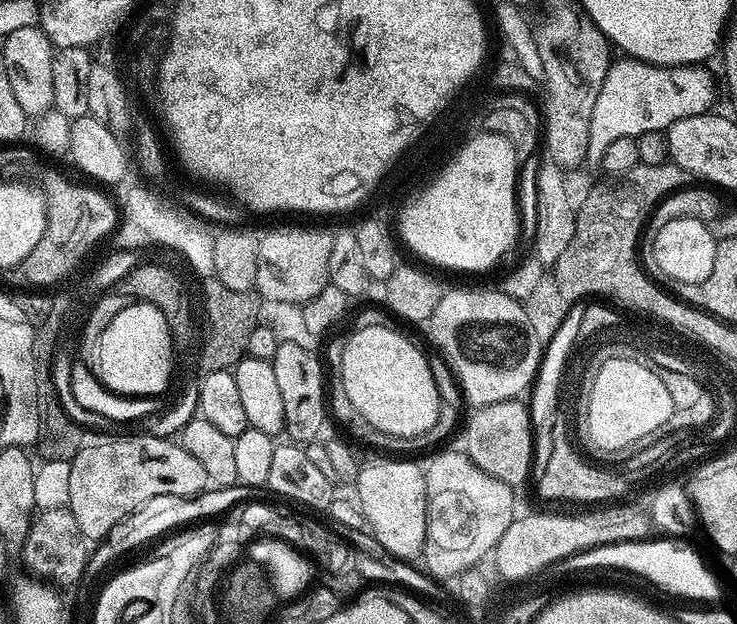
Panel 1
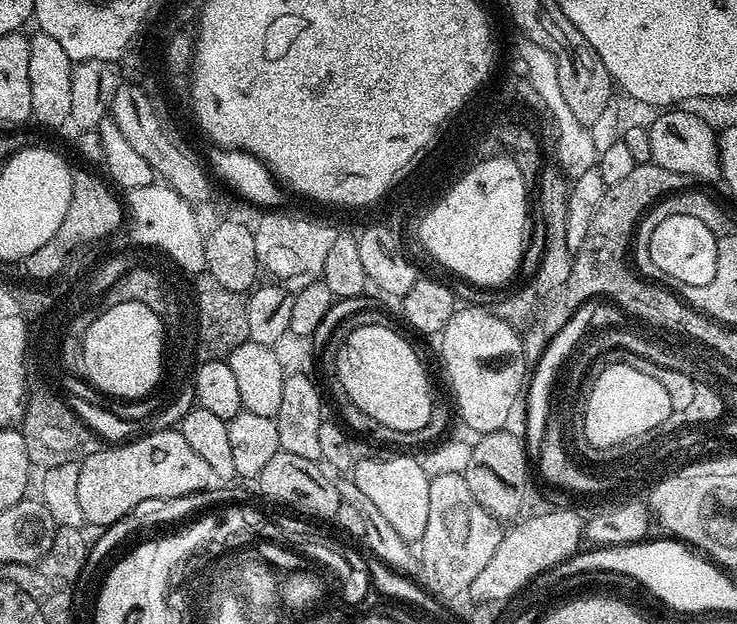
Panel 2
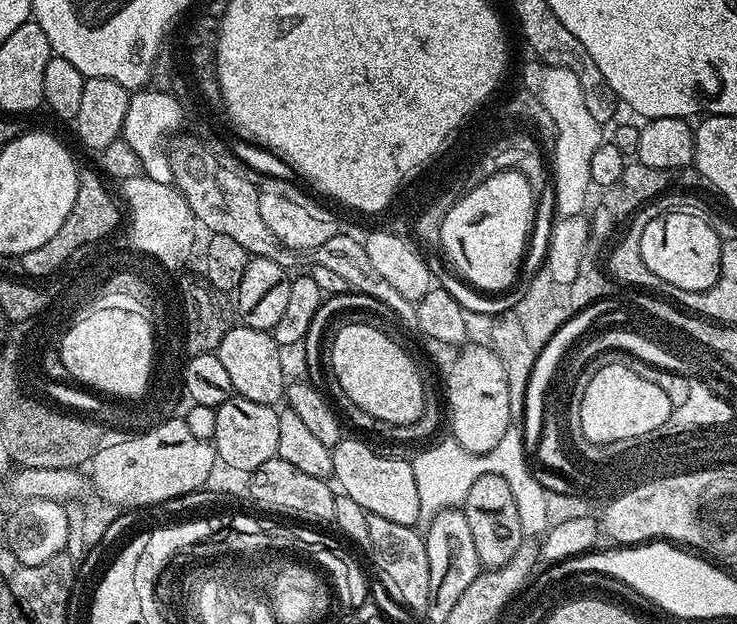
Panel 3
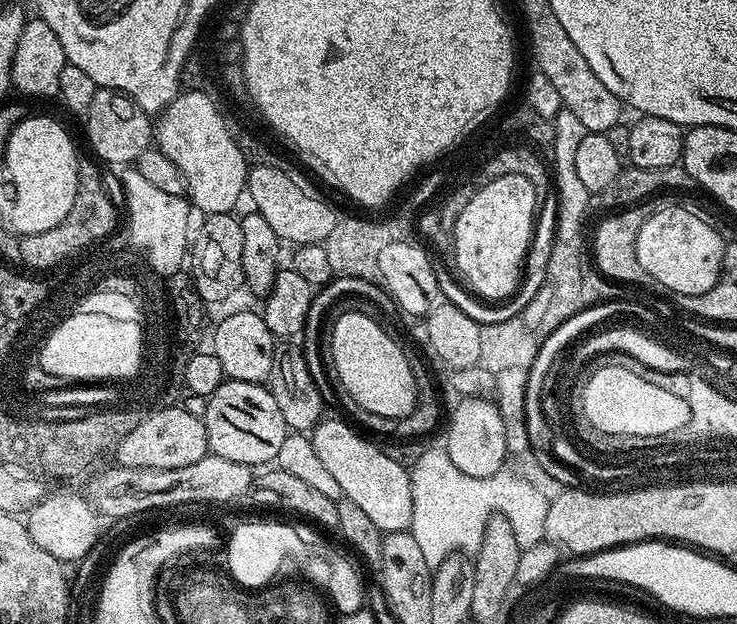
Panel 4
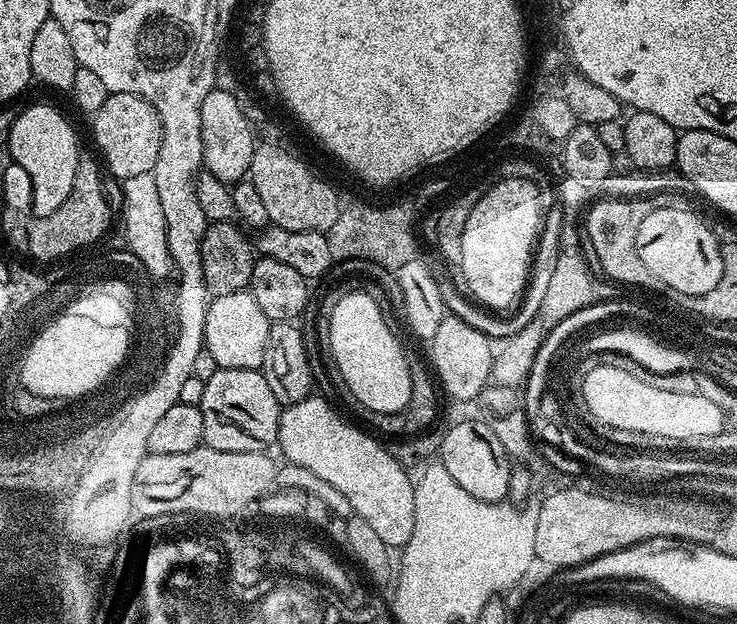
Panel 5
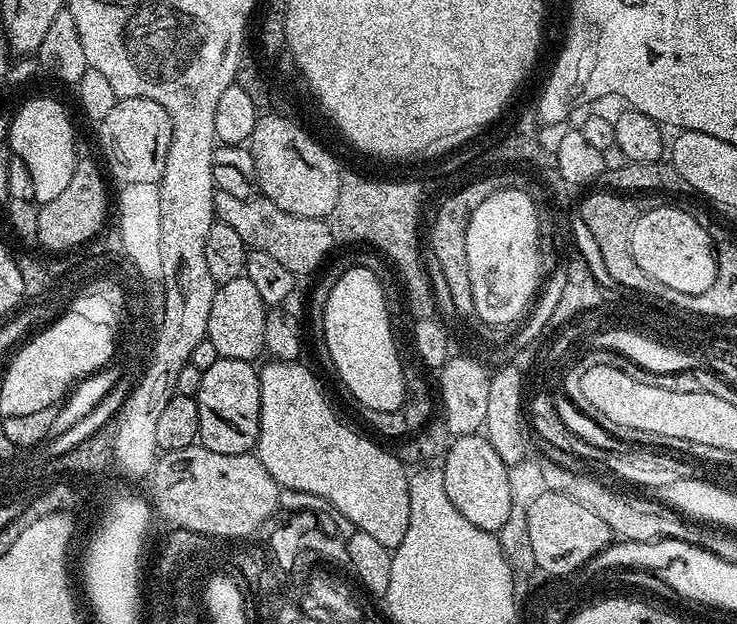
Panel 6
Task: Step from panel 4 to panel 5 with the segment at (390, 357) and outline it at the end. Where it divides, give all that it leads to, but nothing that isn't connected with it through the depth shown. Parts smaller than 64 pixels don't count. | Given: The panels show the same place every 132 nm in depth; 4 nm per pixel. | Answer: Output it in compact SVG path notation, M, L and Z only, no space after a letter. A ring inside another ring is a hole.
M347 292L340 299L338 306L328 319L328 345L332 351L334 362L345 379L350 394L354 394L356 404L360 408L369 408L372 411L382 411L385 414L404 412L410 402L410 370L407 368L404 355L405 345L395 336L393 325L382 314L378 302L370 298L368 292Z

